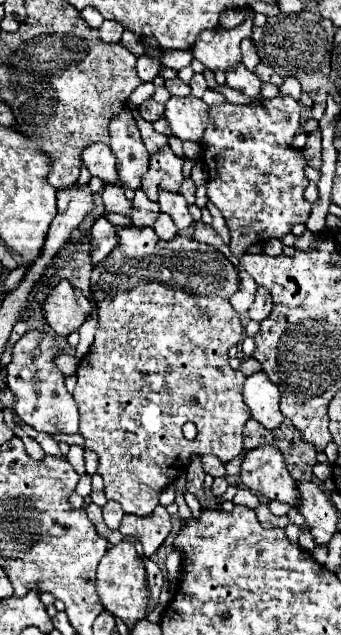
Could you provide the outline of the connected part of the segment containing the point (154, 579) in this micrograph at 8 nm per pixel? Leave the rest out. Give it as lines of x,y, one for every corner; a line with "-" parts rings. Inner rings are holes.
144,557
143,562
147,573
150,594
157,605
159,603
161,588
164,586
165,582
164,576
157,564
153,562
150,558

